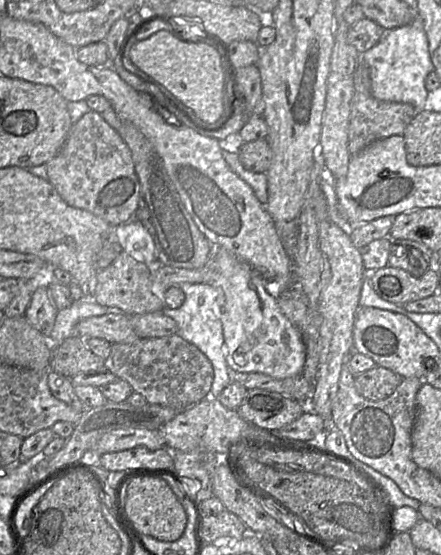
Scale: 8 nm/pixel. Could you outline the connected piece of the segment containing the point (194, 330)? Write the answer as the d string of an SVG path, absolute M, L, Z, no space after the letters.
M180 283L185 300L176 309L164 307L162 313L172 318L177 324L176 335L196 346L210 361L214 378L210 389L210 397L217 398L224 388L231 383L231 372L226 363L224 337L221 323L222 292L207 283Z

